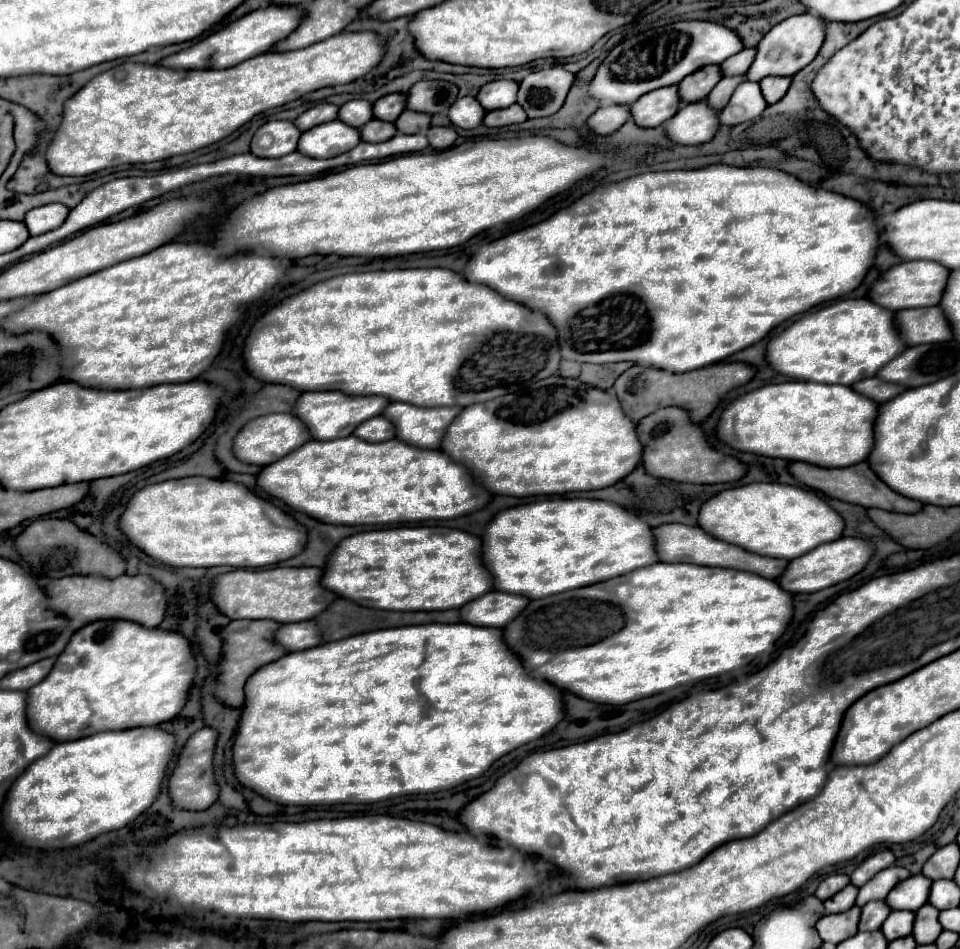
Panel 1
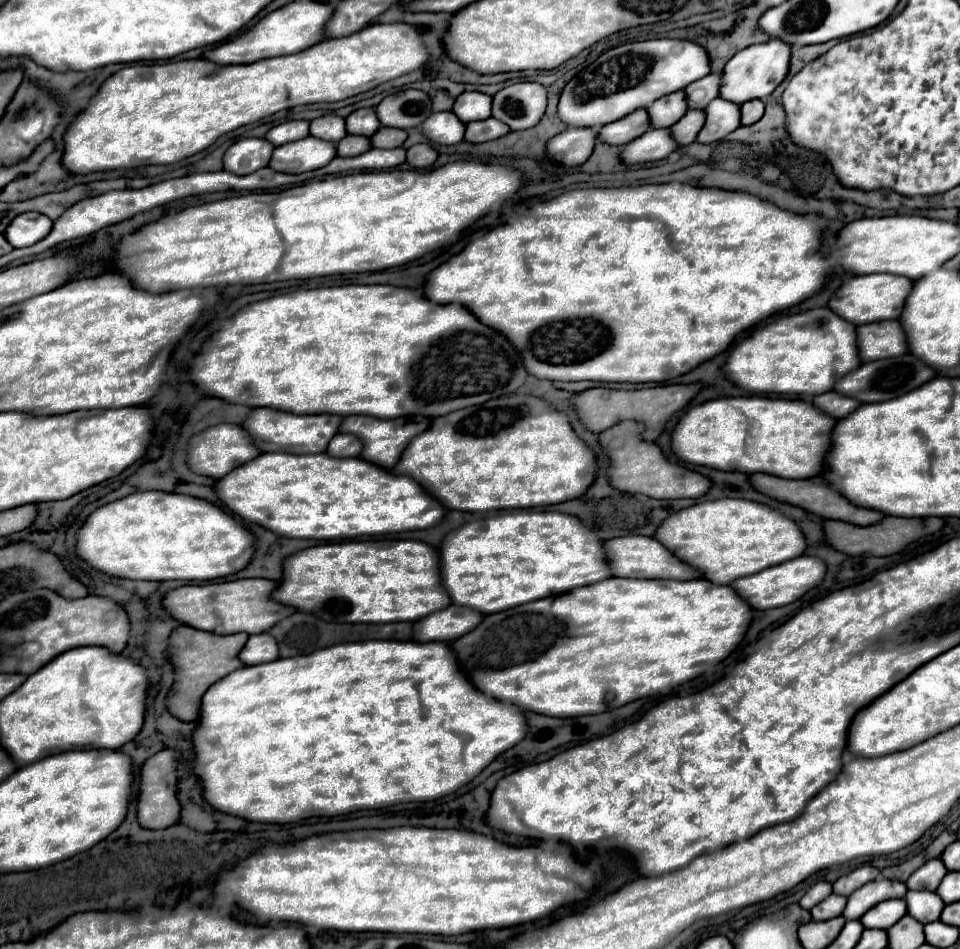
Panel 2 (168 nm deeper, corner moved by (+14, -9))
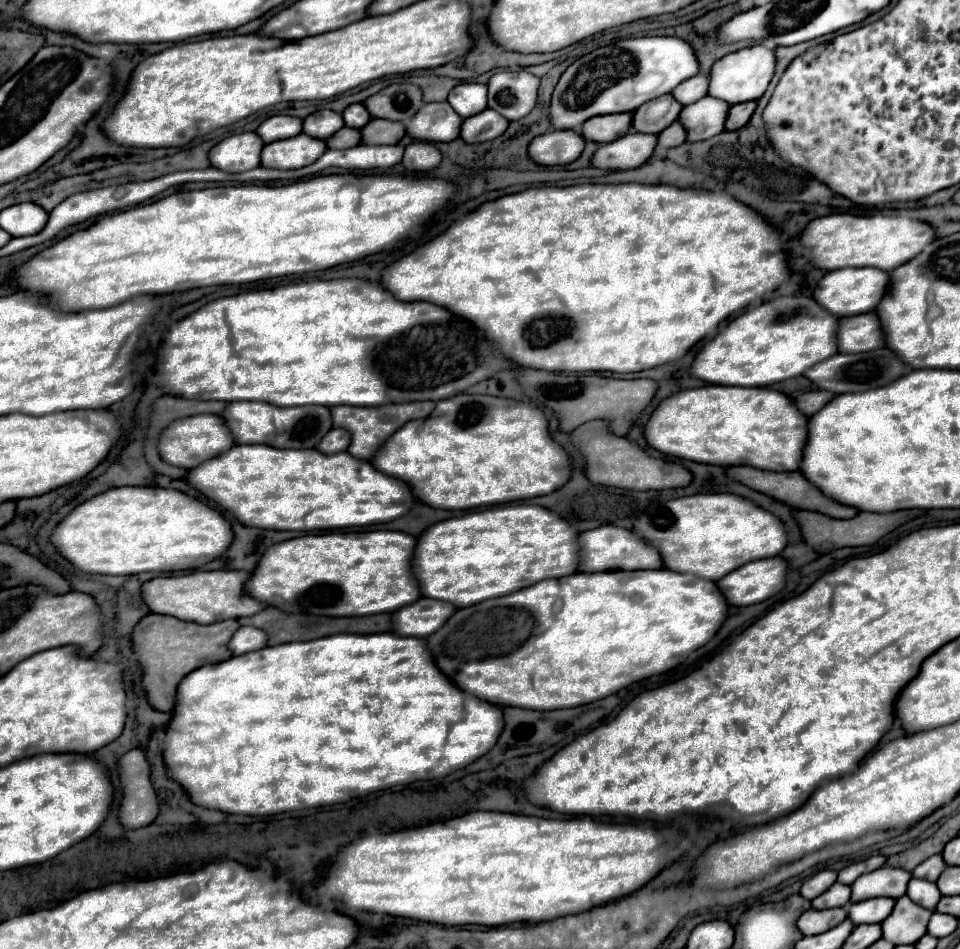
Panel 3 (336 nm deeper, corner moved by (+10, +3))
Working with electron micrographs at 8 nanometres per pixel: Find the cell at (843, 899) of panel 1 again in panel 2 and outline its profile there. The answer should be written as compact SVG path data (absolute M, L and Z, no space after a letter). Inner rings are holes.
M831 894L831 896L827 896L821 904L817 904L811 910L811 916L813 916L813 920L831 920L831 918L843 914L845 904L847 904L847 898L845 896Z

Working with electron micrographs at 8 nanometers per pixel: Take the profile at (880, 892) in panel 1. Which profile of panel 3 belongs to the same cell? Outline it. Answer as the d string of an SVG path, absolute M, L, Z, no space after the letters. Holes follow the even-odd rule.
M891 866L877 868L875 872L859 876L851 884L851 890L853 890L851 902L861 902L877 896L899 898L905 894L909 880L911 880L911 874L901 868L891 868Z

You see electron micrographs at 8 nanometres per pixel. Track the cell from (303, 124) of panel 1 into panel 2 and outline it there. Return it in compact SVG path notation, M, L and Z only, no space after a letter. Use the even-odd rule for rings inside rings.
M289 120L289 122L283 122L279 126L273 126L265 138L271 140L275 146L281 146L281 144L287 144L291 140L301 140L309 136L309 122L305 120Z

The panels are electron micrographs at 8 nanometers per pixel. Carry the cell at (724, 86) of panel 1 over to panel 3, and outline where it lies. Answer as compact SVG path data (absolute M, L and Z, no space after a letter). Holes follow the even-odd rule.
M673 122L669 128L665 128L661 132L661 136L657 136L657 148L659 150L669 150L675 146L681 146L687 140L685 128L679 122Z

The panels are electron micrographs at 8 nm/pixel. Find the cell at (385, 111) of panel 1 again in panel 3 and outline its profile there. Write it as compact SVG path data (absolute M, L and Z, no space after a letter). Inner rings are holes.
M351 104L349 108L343 110L343 120L345 120L345 126L359 130L371 120L371 116L363 104Z

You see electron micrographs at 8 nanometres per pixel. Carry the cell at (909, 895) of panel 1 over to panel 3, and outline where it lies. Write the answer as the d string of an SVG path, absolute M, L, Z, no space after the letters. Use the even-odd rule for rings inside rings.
M877 898L877 900L863 900L861 904L849 904L849 920L859 926L859 924L879 924L881 920L885 920L885 916L889 916L889 912L893 910L895 900L889 898Z

